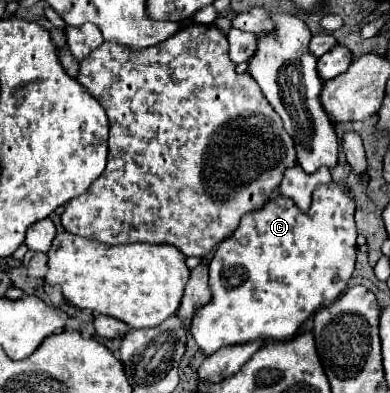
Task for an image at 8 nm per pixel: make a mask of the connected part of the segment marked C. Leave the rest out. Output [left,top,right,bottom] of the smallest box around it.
[191,181,357,355]

